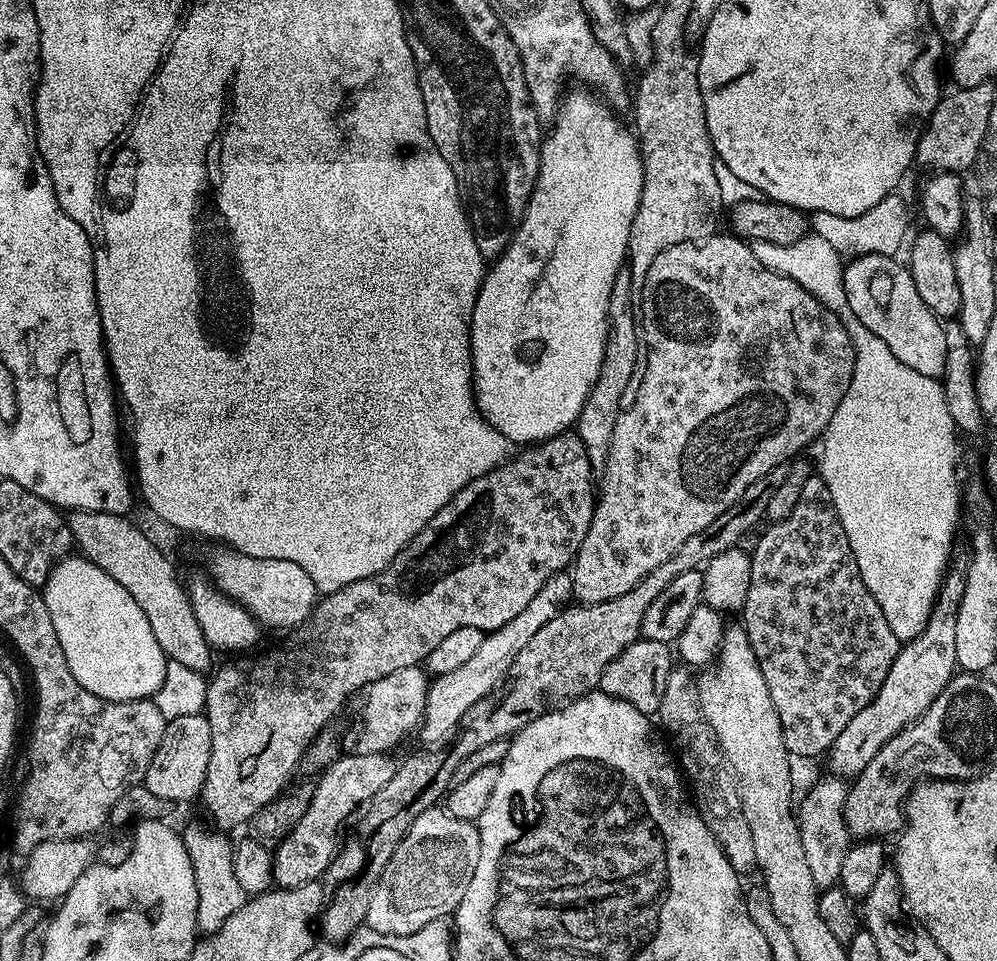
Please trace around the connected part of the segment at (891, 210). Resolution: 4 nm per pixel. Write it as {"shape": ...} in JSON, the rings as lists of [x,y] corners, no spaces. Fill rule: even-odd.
{"shape":[[[895,192],[881,200],[877,206],[871,207],[866,214],[856,215],[854,218],[842,218],[841,215],[828,214],[825,211],[811,213],[809,227],[815,235],[826,239],[826,242],[834,247],[834,250],[838,250],[841,257],[855,258],[857,256],[869,256],[870,254],[895,257],[908,230],[908,208],[905,200],[900,197],[899,193]]]}

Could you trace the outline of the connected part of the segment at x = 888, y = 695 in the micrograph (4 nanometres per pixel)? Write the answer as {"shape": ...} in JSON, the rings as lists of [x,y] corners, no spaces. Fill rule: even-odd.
{"shape":[[[949,567],[944,573],[944,582],[936,595],[936,605],[928,615],[928,621],[913,640],[901,647],[894,658],[878,694],[834,738],[826,760],[832,763],[831,771],[845,778],[855,778],[866,766],[870,766],[870,758],[894,738],[907,724],[913,724],[917,718],[942,694],[942,690],[957,675],[958,665],[955,656],[955,622],[958,618],[959,606],[963,591],[966,590],[967,574],[963,567]]]}

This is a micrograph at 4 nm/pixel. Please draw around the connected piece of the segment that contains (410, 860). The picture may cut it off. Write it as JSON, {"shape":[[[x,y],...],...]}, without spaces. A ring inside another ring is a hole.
{"shape":[[[440,806],[418,814],[418,818],[414,818],[406,830],[402,842],[398,842],[394,858],[386,862],[386,870],[382,870],[378,886],[374,886],[367,927],[378,930],[378,934],[383,936],[409,936],[422,930],[426,922],[451,917],[462,902],[462,894],[466,894],[466,886],[470,886],[470,878],[474,878],[474,866],[478,866],[479,857],[480,829],[473,821],[454,818],[454,814]]]}

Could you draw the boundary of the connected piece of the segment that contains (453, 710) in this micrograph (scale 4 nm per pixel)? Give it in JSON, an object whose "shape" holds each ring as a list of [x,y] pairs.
{"shape":[[[567,571],[554,574],[545,582],[542,590],[538,590],[538,594],[530,598],[526,610],[521,610],[514,618],[510,618],[506,626],[485,635],[482,646],[478,646],[478,651],[463,666],[458,666],[458,670],[450,670],[450,674],[435,677],[428,686],[424,718],[418,729],[418,737],[420,736],[424,746],[436,746],[447,741],[459,728],[460,719],[464,717],[466,710],[470,710],[474,702],[492,696],[503,685],[514,658],[518,658],[522,651],[522,646],[526,646],[526,642],[530,642],[530,638],[534,638],[534,634],[538,634],[538,630],[542,630],[542,626],[546,626],[550,618],[563,612],[572,599],[571,575]]]}

